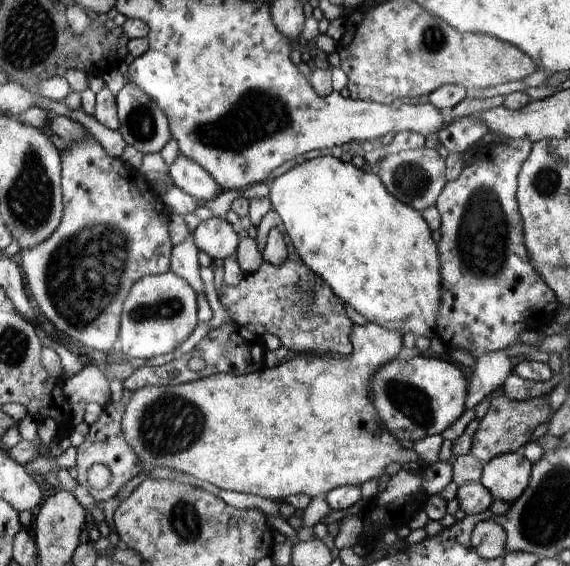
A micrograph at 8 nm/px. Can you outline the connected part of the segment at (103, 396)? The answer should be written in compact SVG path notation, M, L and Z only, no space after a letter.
M86 366L75 376L63 381L63 392L71 407L77 403L98 403L104 407L112 398L109 379L102 367Z

